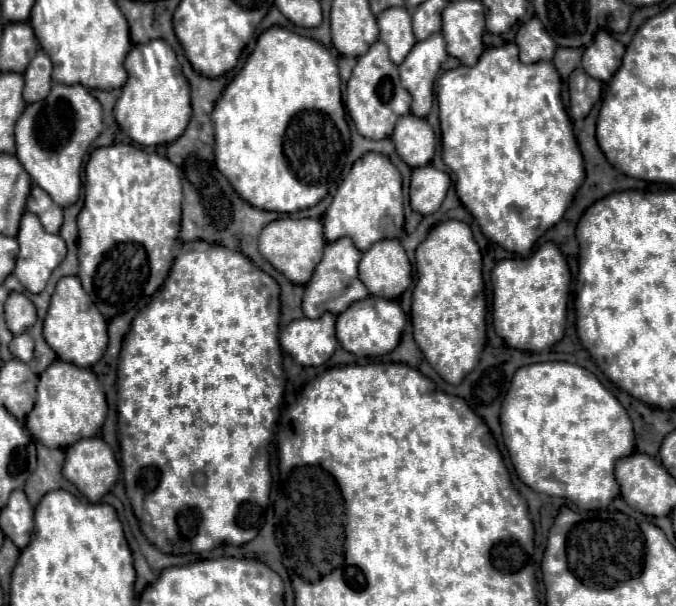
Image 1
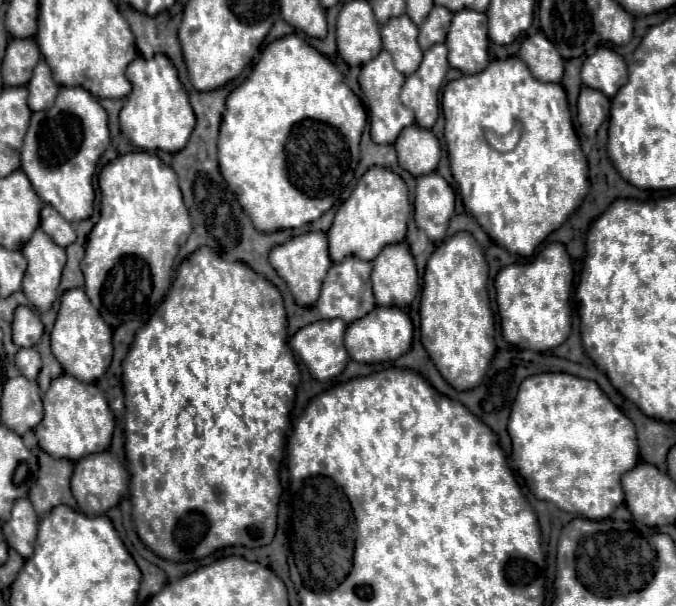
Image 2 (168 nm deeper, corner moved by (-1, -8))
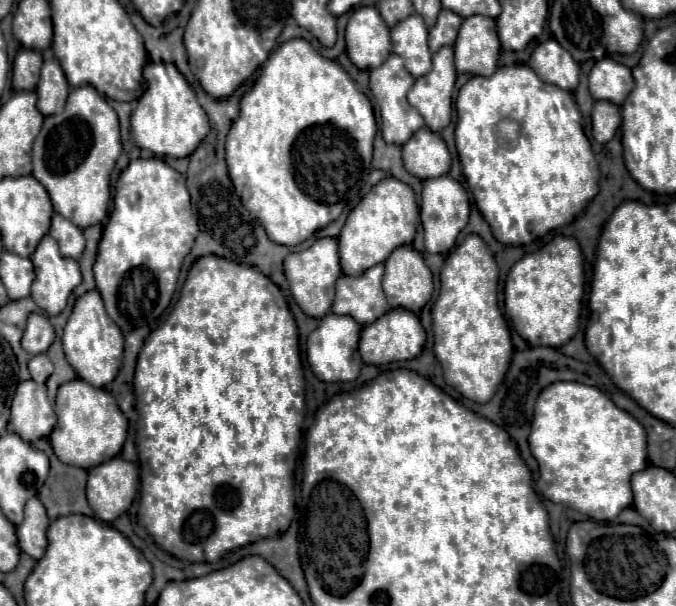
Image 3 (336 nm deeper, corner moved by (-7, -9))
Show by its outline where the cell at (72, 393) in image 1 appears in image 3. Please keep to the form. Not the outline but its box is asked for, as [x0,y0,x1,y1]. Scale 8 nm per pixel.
[50,378,128,470]

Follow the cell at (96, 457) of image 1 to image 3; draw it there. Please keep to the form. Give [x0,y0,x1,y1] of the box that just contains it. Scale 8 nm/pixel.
[86,456,139,524]

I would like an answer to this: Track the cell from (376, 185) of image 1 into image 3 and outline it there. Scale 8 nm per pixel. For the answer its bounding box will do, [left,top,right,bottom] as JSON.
[338,176,418,276]

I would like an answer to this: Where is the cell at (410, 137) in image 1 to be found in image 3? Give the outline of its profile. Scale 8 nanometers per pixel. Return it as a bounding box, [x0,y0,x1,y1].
[402,128,450,180]

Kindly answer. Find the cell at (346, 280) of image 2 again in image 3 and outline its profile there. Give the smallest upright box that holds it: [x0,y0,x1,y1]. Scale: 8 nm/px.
[332,264,388,326]

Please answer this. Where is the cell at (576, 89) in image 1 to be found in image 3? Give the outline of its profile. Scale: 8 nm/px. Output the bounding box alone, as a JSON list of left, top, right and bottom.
[592,102,622,142]

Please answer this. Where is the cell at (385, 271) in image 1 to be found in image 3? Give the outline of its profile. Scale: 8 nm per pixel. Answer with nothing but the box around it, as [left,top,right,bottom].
[384,246,432,314]

